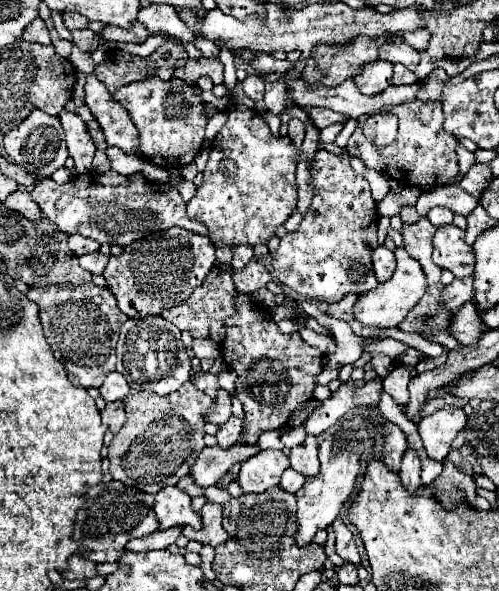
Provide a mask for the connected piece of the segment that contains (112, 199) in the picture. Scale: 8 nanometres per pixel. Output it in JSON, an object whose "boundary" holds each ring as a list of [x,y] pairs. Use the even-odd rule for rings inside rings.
{"boundary":[[[90,170],[86,174],[74,176],[74,180],[66,184],[56,184],[52,178],[42,178],[34,184],[30,196],[60,232],[66,232],[68,236],[82,234],[96,240],[98,244],[116,244],[124,248],[150,232],[168,230],[172,226],[186,228],[196,234],[208,234],[202,224],[196,224],[186,216],[186,202],[174,186],[154,184],[138,174],[122,176],[114,170]]]}

